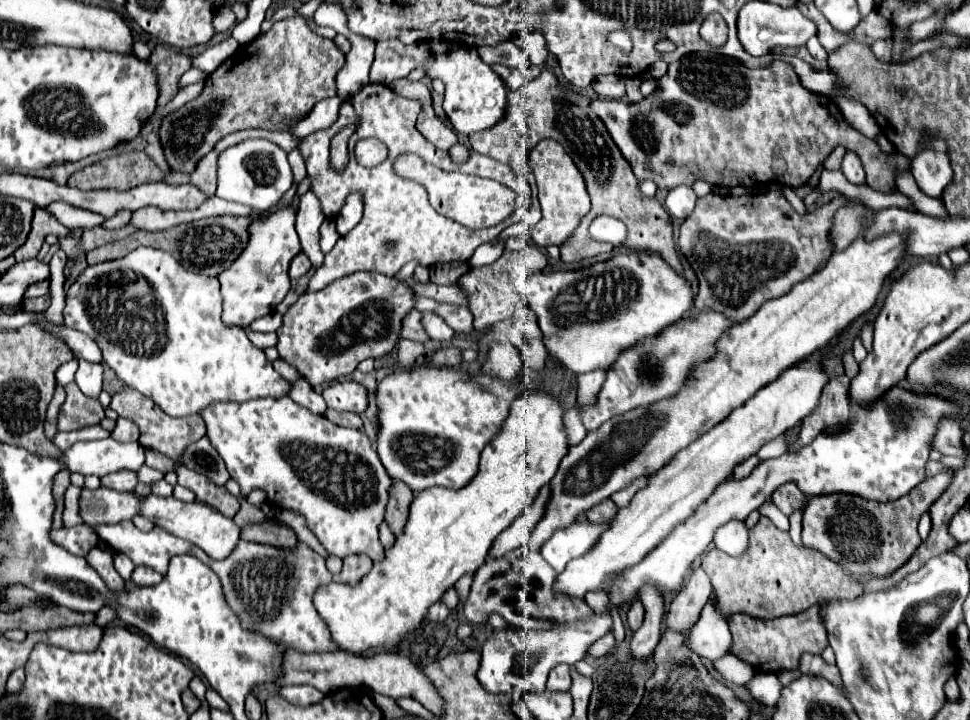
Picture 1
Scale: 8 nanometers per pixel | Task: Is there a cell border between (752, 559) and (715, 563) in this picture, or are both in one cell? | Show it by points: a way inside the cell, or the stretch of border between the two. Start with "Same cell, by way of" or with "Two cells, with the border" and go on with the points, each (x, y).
Same cell, by way of (745, 574)

